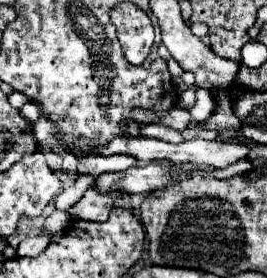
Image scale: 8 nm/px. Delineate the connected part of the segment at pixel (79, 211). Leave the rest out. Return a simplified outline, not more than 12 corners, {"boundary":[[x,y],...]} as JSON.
{"boundary":[[89,187],[71,207],[71,217],[105,221],[121,191]]}

